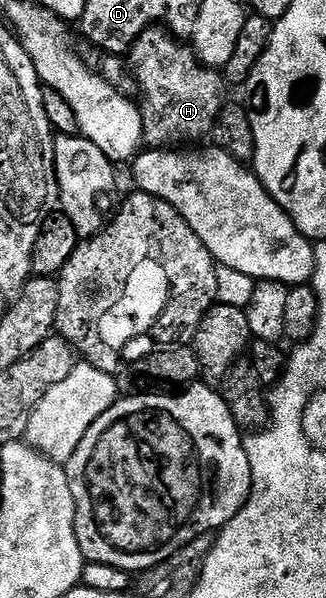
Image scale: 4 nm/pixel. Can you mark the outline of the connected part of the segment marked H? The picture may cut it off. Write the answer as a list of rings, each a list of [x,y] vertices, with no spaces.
[[[165,27],[148,28],[138,36],[136,43],[131,47],[128,65],[132,70],[133,80],[134,77],[138,80],[138,89],[142,92],[142,136],[147,146],[161,150],[167,147],[182,147],[187,144],[185,141],[198,143],[202,141],[201,137],[209,138],[213,134],[216,119],[228,101],[228,85],[219,70],[210,69],[199,61],[197,53],[189,44],[183,43]]]

